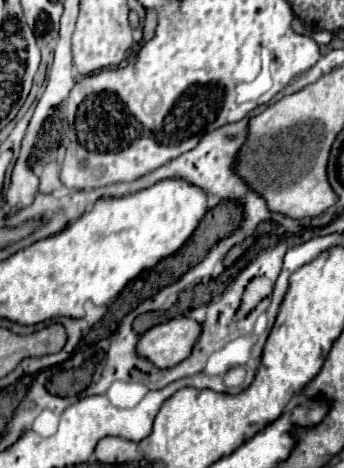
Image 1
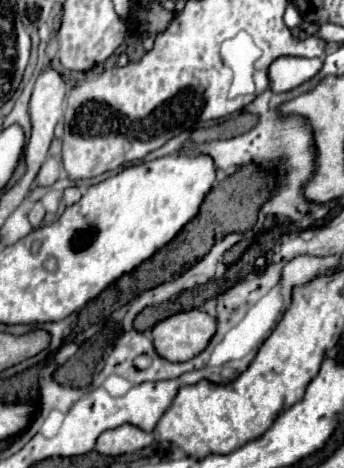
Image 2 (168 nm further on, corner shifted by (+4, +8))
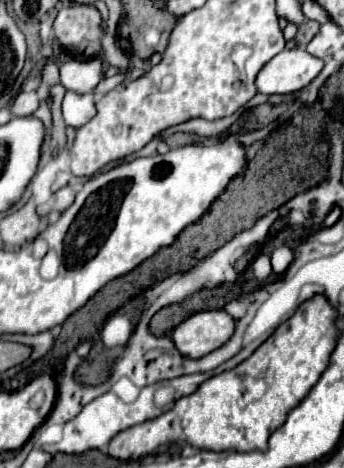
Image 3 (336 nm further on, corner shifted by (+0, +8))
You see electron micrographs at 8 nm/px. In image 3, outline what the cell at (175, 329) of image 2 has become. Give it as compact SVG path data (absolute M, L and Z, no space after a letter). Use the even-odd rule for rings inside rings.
M224 310L198 312L172 330L176 348L188 358L202 358L224 346L234 334L234 318Z

